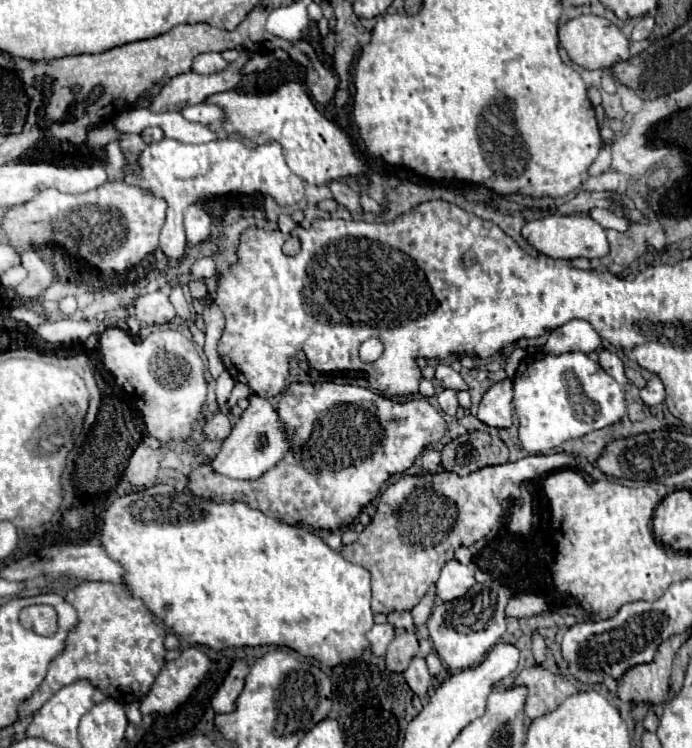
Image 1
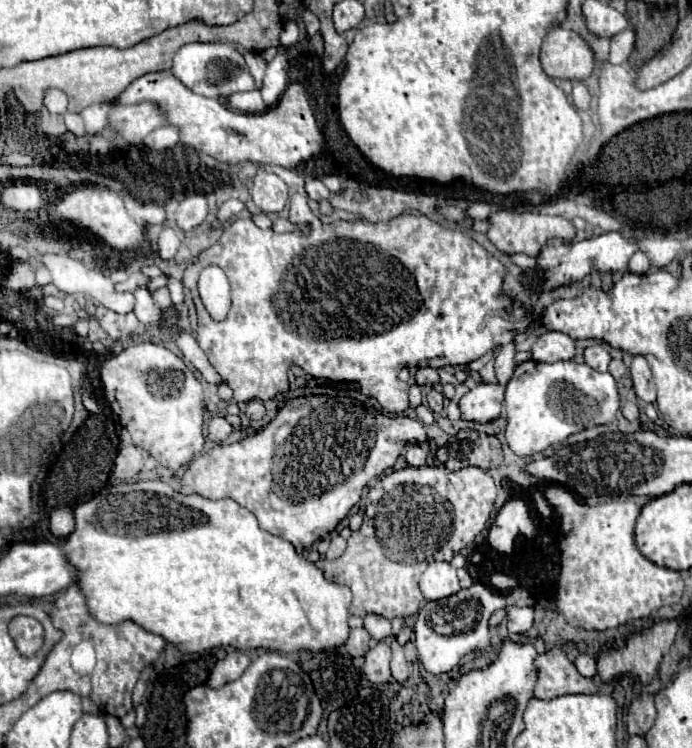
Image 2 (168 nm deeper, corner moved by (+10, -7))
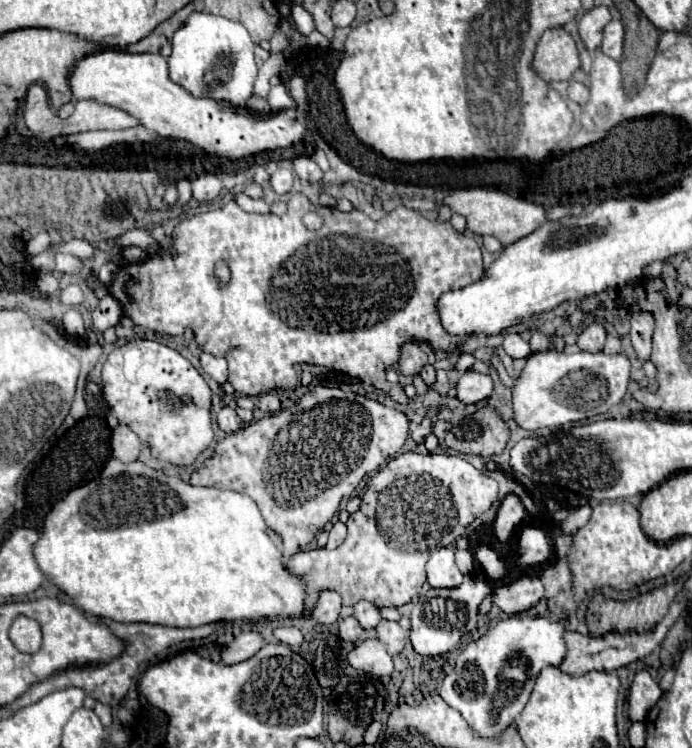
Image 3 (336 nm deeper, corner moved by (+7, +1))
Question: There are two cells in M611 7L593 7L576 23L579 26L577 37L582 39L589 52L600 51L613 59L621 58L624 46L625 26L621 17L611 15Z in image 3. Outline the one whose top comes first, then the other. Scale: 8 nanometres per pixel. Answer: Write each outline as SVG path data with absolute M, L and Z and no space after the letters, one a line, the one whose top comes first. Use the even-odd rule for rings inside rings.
M608 5L593 7L576 23L576 26L579 26L579 34L576 35L582 39L584 47L589 52L599 51L605 27L616 17L615 14L611 15L609 9L611 7Z
M616 16L614 20L605 27L604 37L599 51L605 53L605 55L613 59L622 59L621 49L623 49L624 46L624 39L624 22L622 22L621 17Z

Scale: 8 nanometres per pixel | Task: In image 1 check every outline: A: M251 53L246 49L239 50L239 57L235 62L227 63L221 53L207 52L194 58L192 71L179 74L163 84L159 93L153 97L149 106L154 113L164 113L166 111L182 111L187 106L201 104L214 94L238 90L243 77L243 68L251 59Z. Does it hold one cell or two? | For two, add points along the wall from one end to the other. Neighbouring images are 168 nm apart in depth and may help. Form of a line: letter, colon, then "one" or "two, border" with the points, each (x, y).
A: two, border (229, 64), (220, 71), (213, 73), (203, 74), (192, 71)

